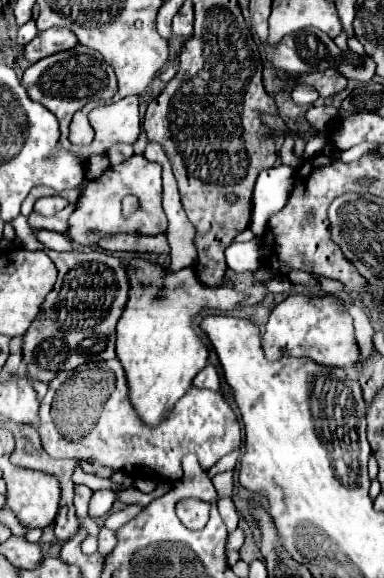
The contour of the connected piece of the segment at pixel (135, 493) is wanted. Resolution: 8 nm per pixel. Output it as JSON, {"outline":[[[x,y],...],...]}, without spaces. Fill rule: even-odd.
{"outline":[[[129,488],[129,490],[119,490],[117,492],[117,498],[125,504],[135,504],[135,502],[141,502],[141,504],[149,504],[153,498],[151,494],[143,494],[139,492],[137,488]]]}

